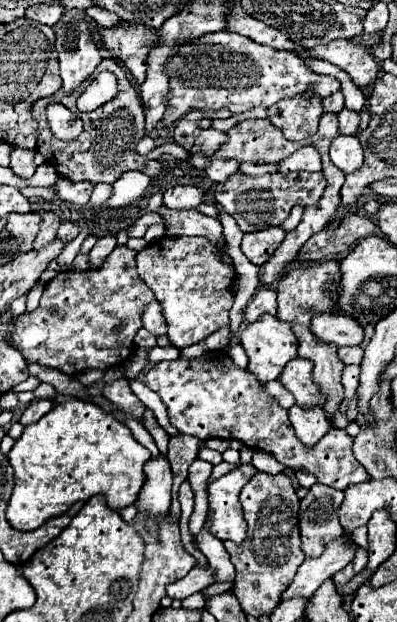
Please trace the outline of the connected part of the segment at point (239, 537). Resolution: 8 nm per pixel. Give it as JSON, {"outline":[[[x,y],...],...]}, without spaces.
{"outline":[[[247,464],[211,482],[209,500],[213,514],[209,526],[219,540],[233,540],[235,544],[243,544],[247,536],[247,522],[239,504],[239,492],[255,472],[255,466]]]}

